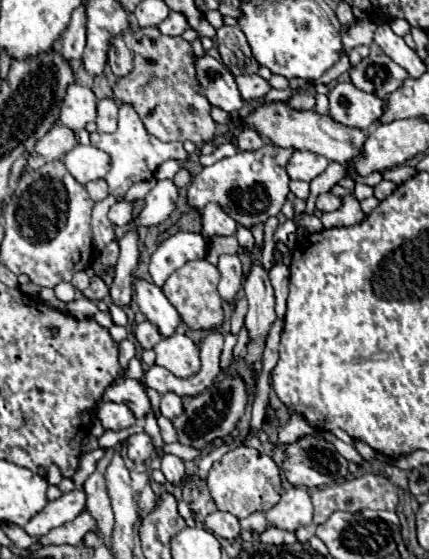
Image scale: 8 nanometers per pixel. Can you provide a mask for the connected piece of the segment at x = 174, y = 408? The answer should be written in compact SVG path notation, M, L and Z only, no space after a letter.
M174 392L164 394L160 402L160 410L162 410L162 416L166 416L168 420L174 420L182 412L182 398L176 396Z

